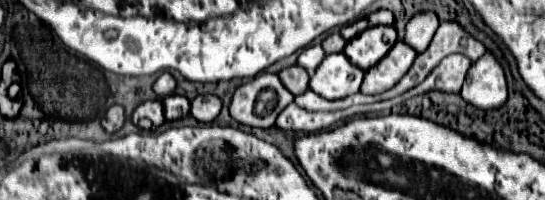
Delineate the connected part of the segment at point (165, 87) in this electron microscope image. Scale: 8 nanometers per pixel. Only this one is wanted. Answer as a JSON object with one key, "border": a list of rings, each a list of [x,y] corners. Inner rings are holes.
{"border":[[[162,73],[158,79],[156,79],[156,83],[154,83],[154,93],[158,95],[158,97],[166,97],[166,95],[170,95],[172,91],[174,91],[174,87],[176,87],[176,81],[174,81],[174,77],[170,75],[170,73]]]}

